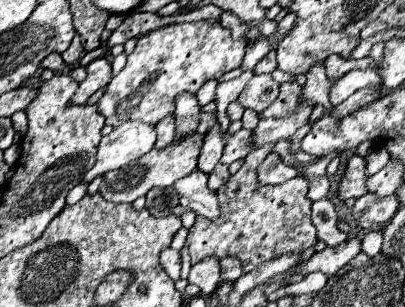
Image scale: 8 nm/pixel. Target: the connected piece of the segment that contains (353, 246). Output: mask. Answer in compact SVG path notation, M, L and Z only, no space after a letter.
M350 237L336 247L326 247L324 251L314 253L314 257L308 263L302 263L298 267L298 273L306 275L312 271L322 271L326 275L334 275L362 251L360 245L362 245L362 241L358 237Z

